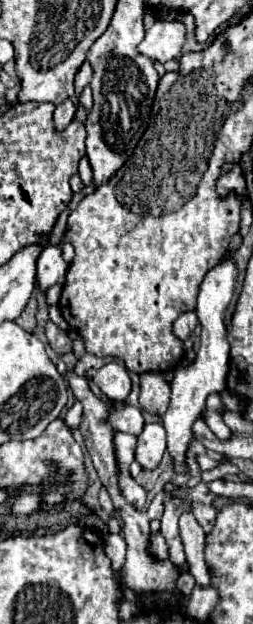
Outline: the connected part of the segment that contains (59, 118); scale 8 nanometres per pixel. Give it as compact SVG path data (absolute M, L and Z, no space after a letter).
M66 98L60 106L56 106L56 112L54 112L54 124L56 124L56 130L62 130L70 124L70 120L74 118L74 102L70 98Z

